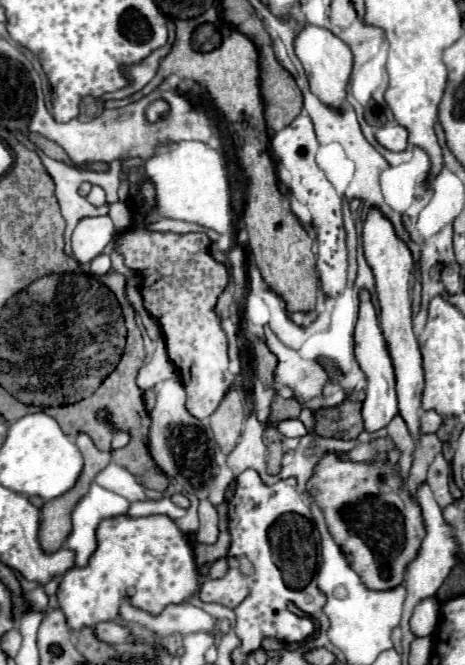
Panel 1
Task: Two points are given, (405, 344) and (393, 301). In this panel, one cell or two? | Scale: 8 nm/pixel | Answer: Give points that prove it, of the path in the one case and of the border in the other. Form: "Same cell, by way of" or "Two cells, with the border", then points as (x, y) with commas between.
Same cell, by way of (396, 324)

